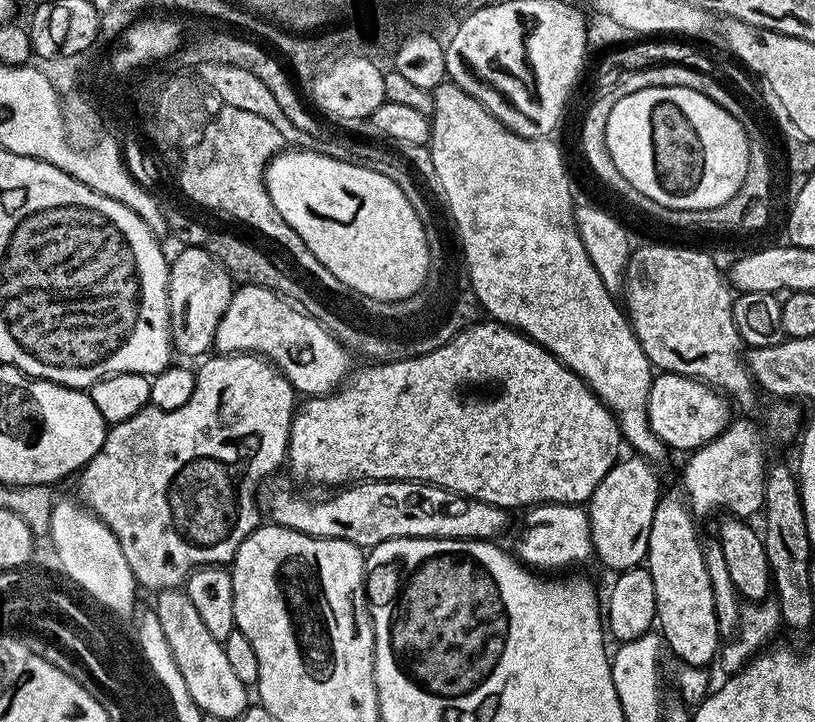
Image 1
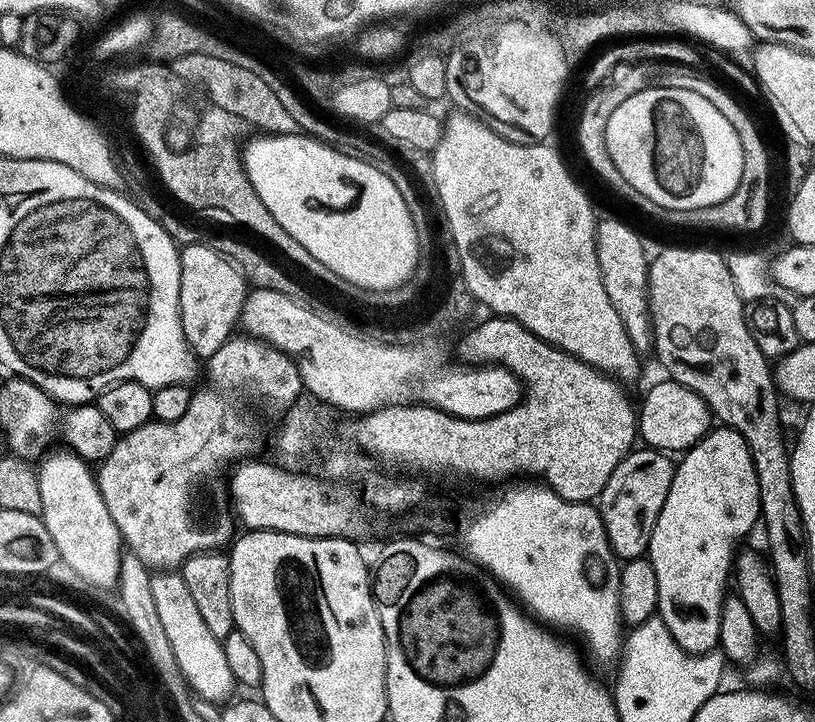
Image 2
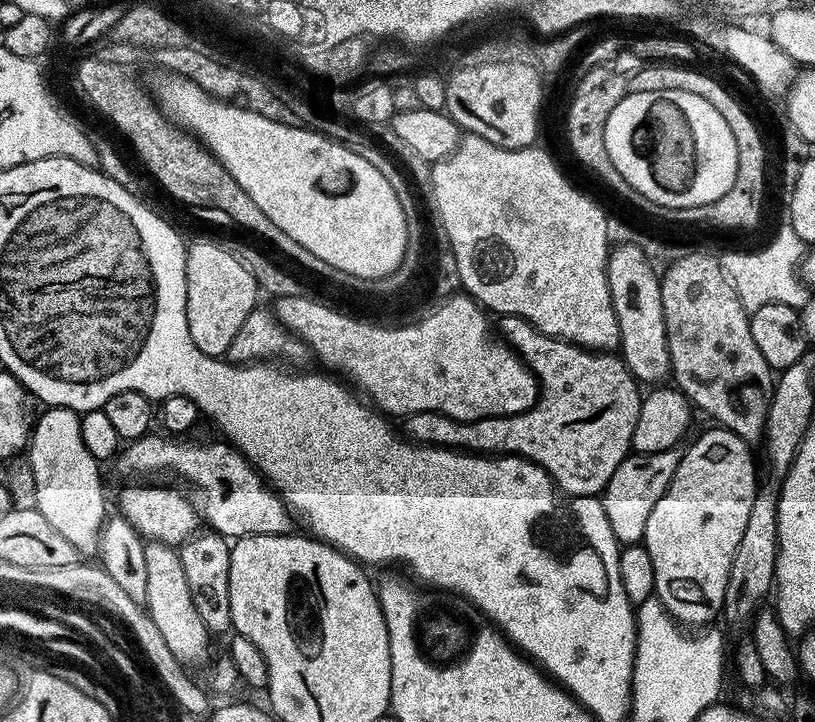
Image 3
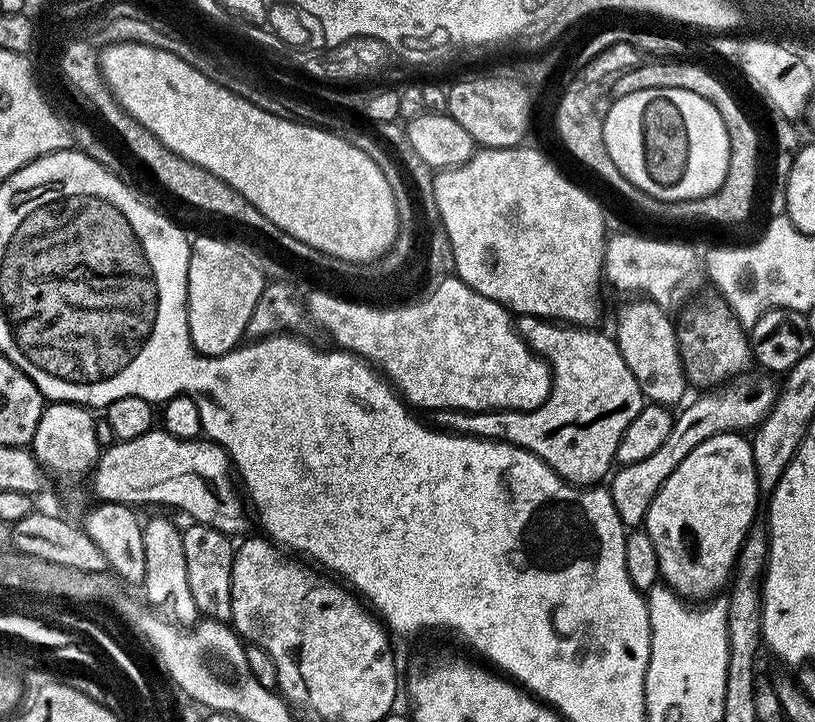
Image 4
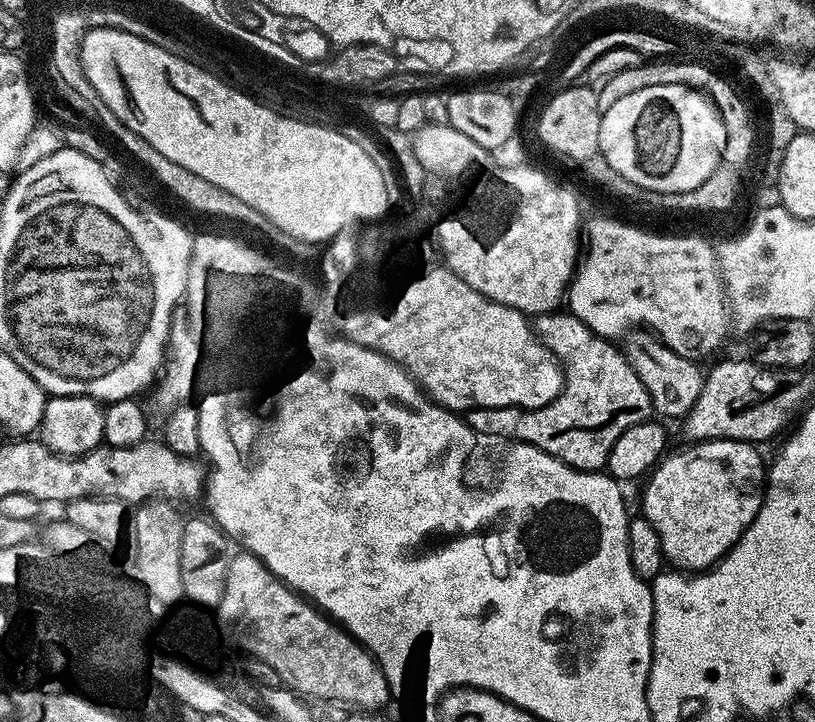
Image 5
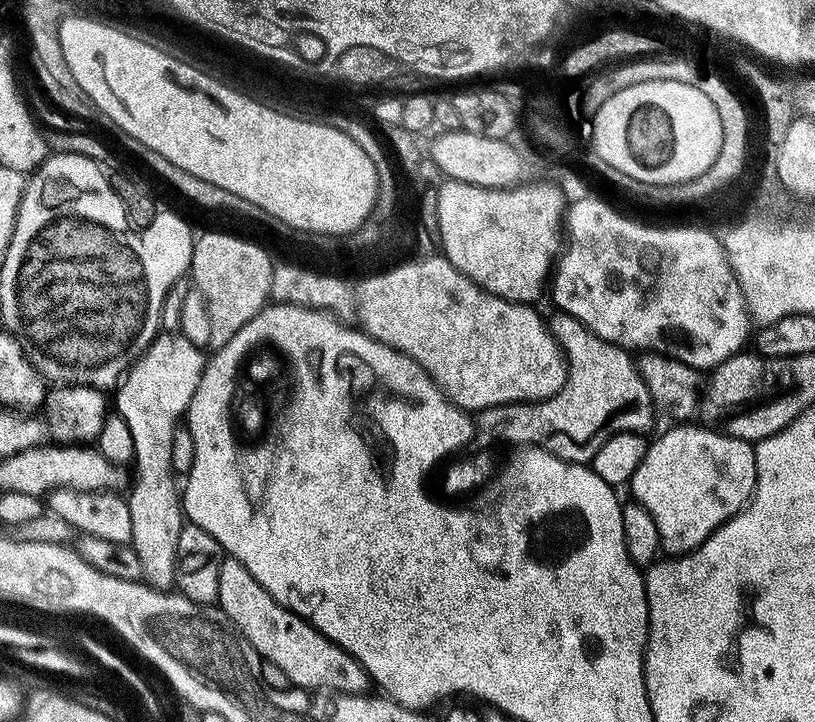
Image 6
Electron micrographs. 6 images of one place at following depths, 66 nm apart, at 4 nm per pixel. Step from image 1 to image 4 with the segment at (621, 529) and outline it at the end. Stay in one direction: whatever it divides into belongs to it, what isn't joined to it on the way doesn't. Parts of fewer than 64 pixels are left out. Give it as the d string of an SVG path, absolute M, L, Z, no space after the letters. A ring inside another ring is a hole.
M759 375L736 376L729 384L721 383L697 395L700 396L697 400L688 400L679 409L681 412L675 413L670 434L666 434L666 442L662 442L662 446L658 446L658 450L654 450L650 458L642 458L642 462L617 467L611 473L610 491L614 498L614 510L618 510L618 518L625 526L643 525L654 494L658 494L662 482L674 472L678 462L682 462L682 458L686 458L686 454L694 450L694 446L723 432L744 434L747 433L747 428L755 430L760 427L776 402L778 384L777 381L772 381L775 379L771 375Z

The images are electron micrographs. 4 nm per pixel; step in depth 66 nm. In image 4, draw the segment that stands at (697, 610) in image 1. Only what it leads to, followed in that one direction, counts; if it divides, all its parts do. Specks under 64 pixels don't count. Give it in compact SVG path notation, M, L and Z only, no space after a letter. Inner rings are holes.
M723 432L706 438L662 482L658 494L650 502L650 510L642 525L643 531L650 534L654 550L658 550L660 580L671 588L677 596L689 602L704 602L715 597L720 587L725 587L733 575L736 557L748 532L754 525L756 503L761 503L758 478L754 466L751 443L743 435Z

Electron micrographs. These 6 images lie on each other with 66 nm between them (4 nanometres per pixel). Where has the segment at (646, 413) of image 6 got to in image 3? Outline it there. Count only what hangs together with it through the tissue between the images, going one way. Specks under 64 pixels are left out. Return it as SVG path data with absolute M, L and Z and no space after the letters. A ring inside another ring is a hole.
M509 316L503 323L503 335L515 345L519 355L536 374L540 395L536 397L534 407L517 416L492 416L489 420L451 420L438 412L417 412L410 420L413 432L411 435L420 442L451 446L473 454L522 456L525 460L537 464L561 493L569 497L599 497L610 482L614 470L618 470L620 463L630 454L632 435L638 422L638 410L642 399L641 385L628 371L619 355L609 354L604 350L589 350L567 340L547 336L521 316Z

